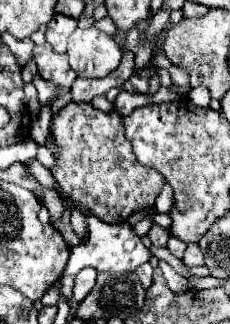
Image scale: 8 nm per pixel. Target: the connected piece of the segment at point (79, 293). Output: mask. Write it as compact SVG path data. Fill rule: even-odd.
M80 270L76 274L76 280L74 280L74 300L76 302L82 302L82 298L86 298L86 294L92 290L96 282L96 270Z

